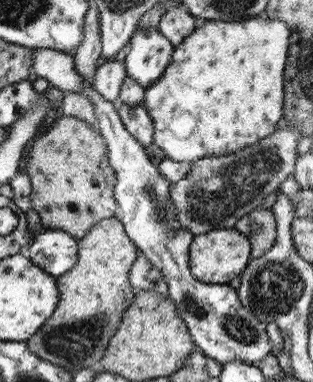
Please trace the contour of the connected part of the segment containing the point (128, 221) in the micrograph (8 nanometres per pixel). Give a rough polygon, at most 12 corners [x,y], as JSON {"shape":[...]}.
{"shape":[[35,49],[32,75],[91,99],[126,233],[163,273],[197,349],[222,365],[275,352],[231,285],[201,283],[171,183],[117,103]]}

